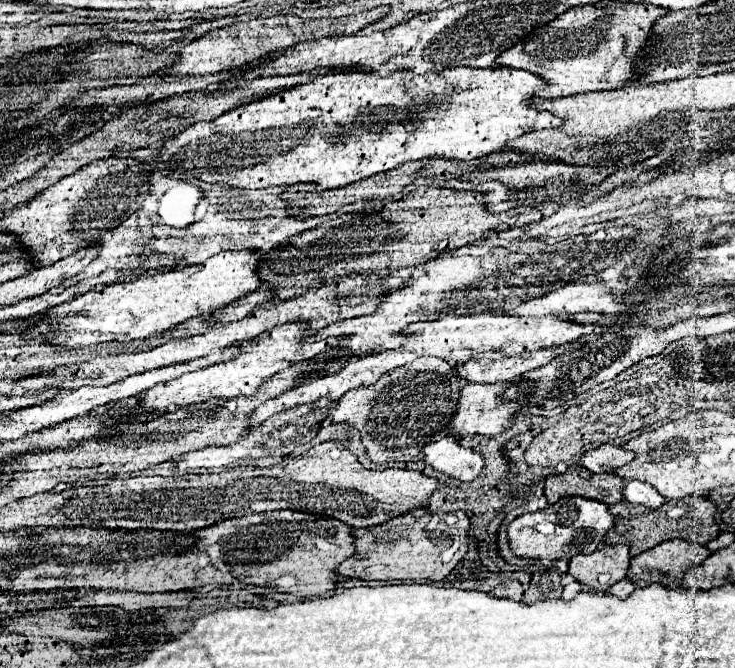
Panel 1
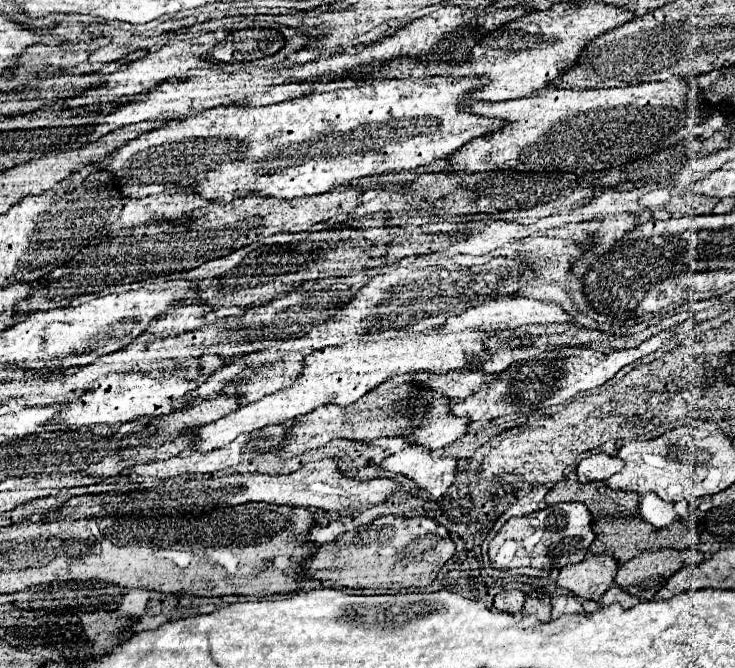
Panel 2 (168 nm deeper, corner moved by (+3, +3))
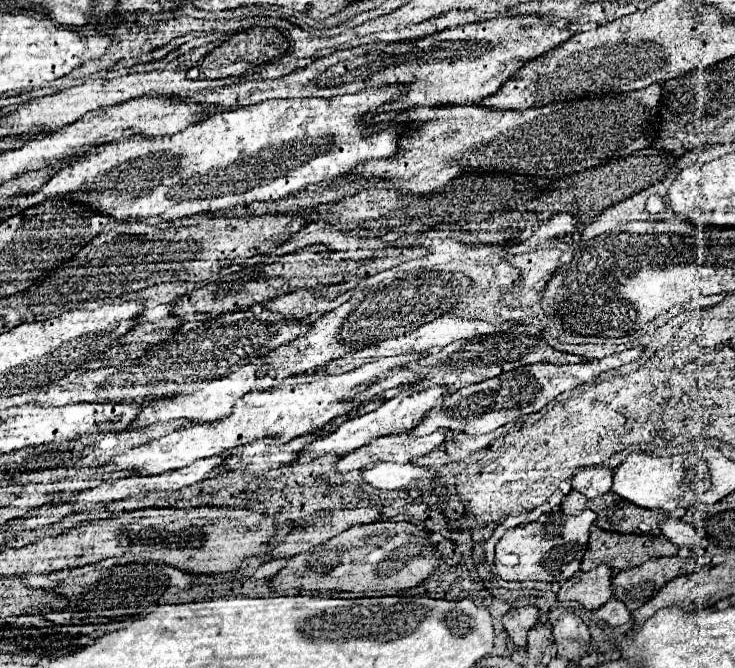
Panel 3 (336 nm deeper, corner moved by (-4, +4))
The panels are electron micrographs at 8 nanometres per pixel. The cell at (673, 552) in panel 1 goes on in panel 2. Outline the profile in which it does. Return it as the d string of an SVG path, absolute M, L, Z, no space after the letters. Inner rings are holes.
M697 549L643 551L643 555L637 555L619 567L615 583L633 597L653 599L675 571L701 561L703 555Z

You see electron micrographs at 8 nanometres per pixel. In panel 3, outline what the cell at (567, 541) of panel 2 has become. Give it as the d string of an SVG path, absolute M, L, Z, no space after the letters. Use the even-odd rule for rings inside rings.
M584 510L578 516L566 516L562 512L544 514L526 528L510 528L496 544L494 566L502 580L540 580L540 582L566 582L580 572L580 562L588 546L588 530L594 524L596 514Z

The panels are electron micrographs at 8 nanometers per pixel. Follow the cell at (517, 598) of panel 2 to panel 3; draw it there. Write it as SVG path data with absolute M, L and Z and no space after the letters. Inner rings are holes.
M526 606L520 610L512 610L504 616L504 630L508 632L510 642L516 644L516 648L524 648L528 640L528 630L536 626L538 622L538 608Z

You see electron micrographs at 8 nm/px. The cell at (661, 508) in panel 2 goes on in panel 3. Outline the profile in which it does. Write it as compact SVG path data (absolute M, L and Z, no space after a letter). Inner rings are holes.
M668 518L668 520L664 520L662 532L664 532L664 536L666 536L670 542L674 542L674 544L680 546L680 548L682 548L682 546L686 546L686 548L690 548L690 550L696 548L698 534L696 534L694 526L682 522L680 518Z

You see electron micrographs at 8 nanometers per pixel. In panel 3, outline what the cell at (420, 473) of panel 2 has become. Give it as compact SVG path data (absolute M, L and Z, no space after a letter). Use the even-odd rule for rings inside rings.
M378 462L362 472L362 482L378 490L398 490L412 482L432 482L432 480L438 480L434 470L418 468L412 464Z

